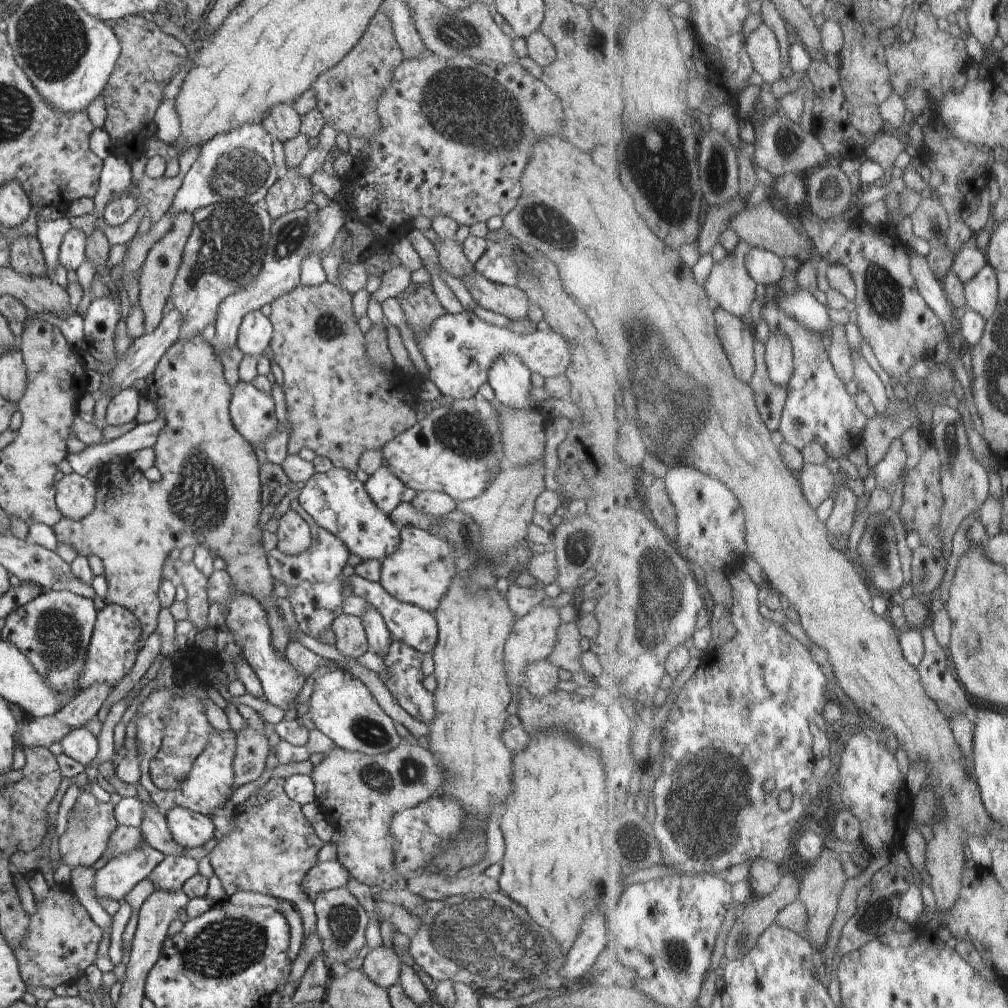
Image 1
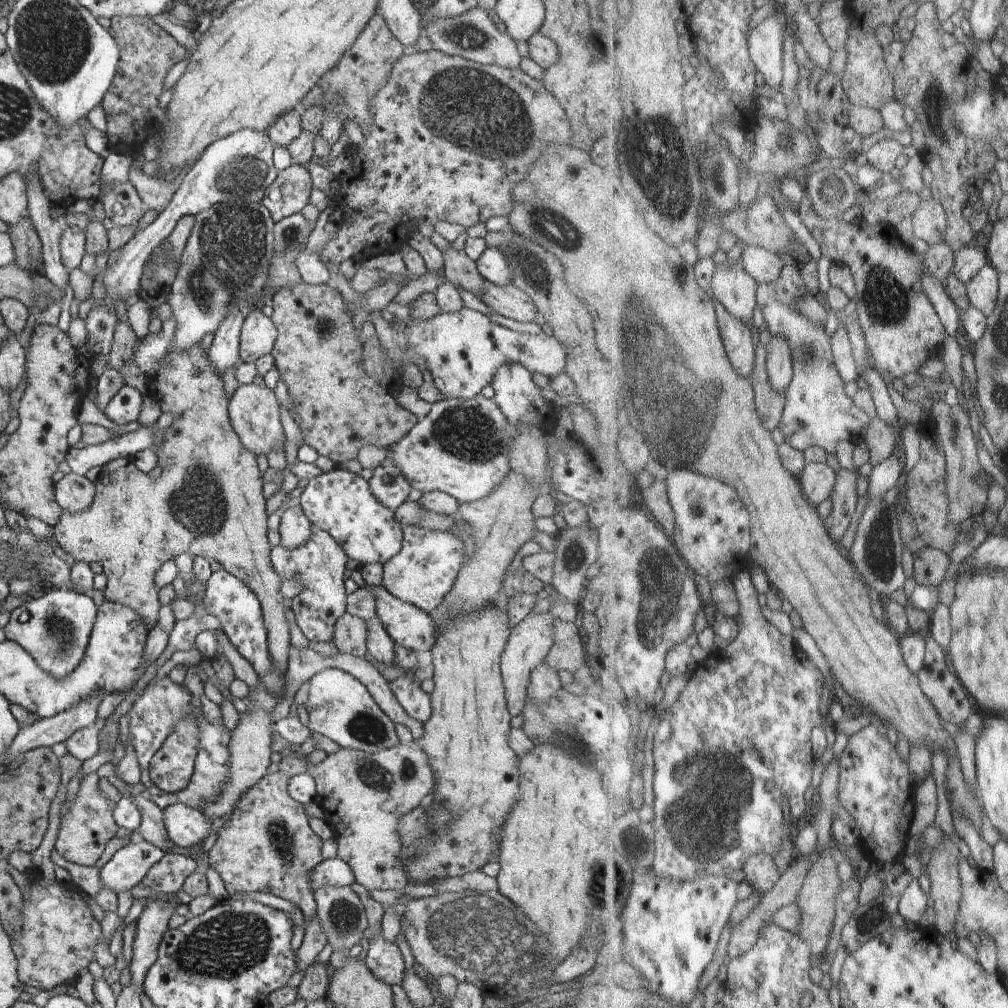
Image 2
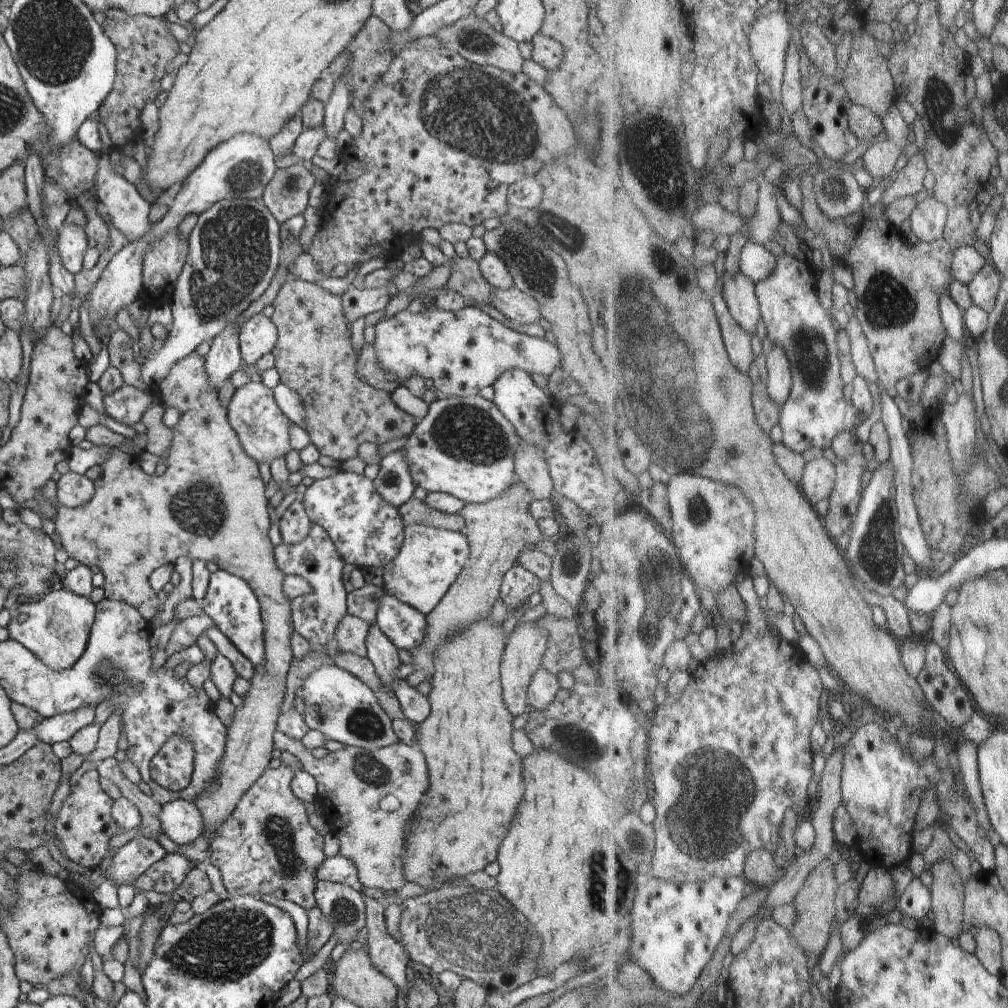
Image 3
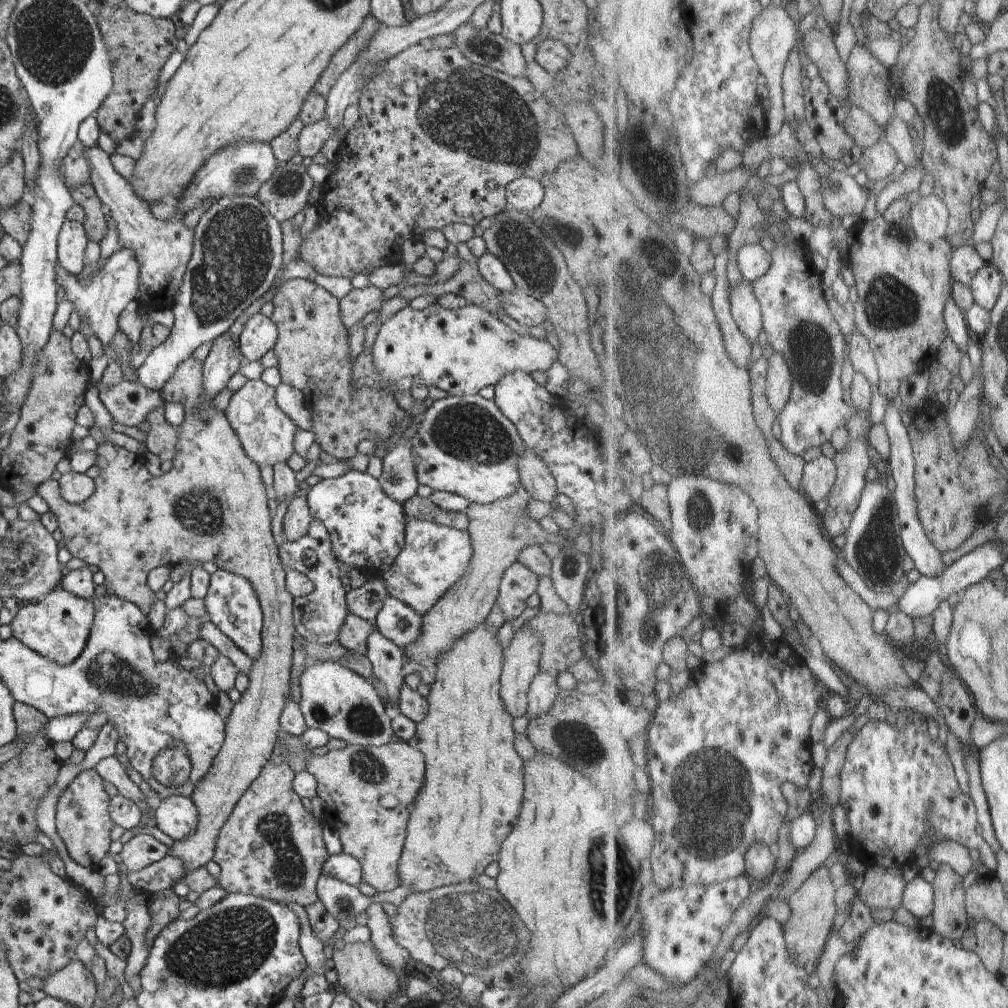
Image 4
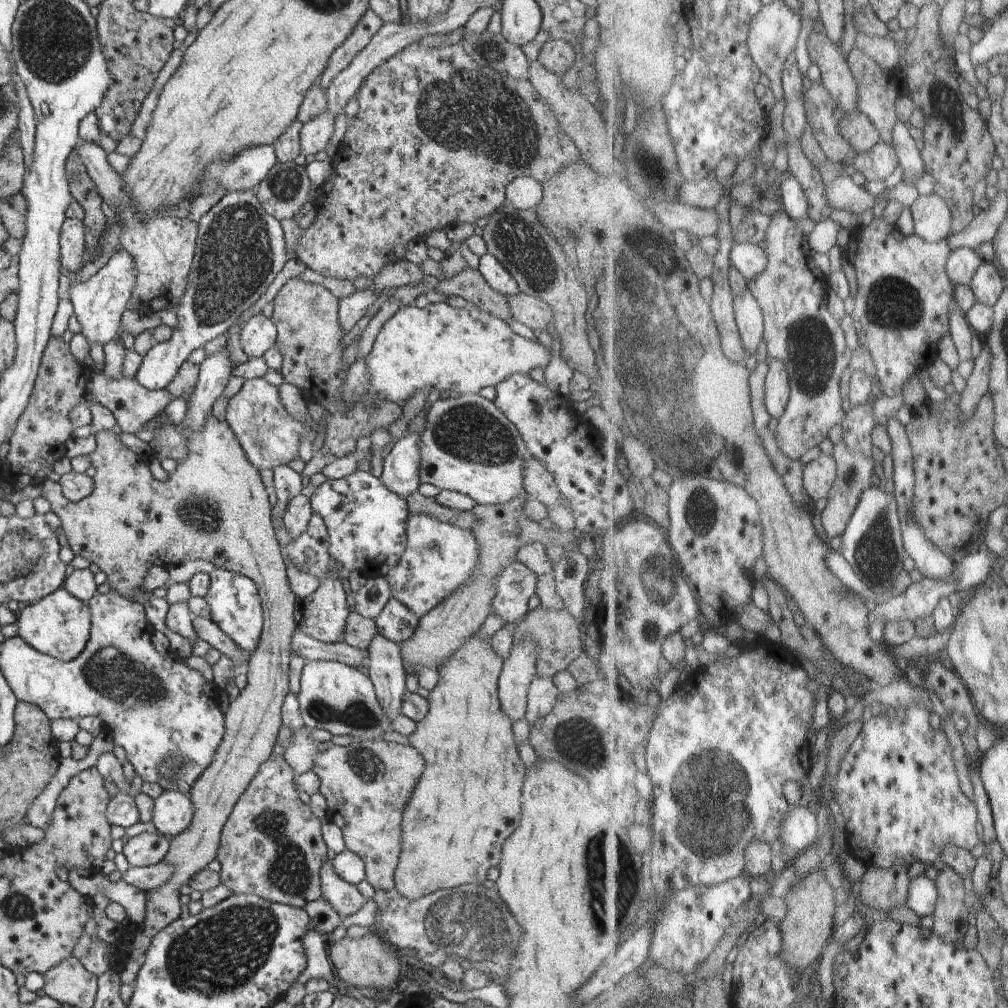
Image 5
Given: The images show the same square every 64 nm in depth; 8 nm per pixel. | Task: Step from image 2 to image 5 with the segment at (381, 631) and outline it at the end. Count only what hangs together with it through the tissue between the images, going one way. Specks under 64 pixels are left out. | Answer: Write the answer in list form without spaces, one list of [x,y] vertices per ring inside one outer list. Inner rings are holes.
[[[376,634],[367,648],[369,677],[378,702],[392,720],[402,710],[402,696],[406,692],[406,674],[398,643]]]

